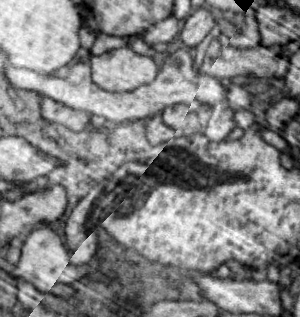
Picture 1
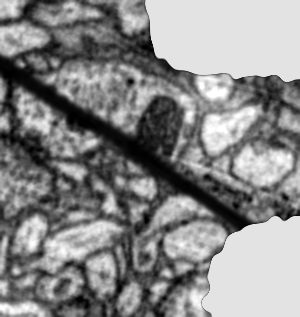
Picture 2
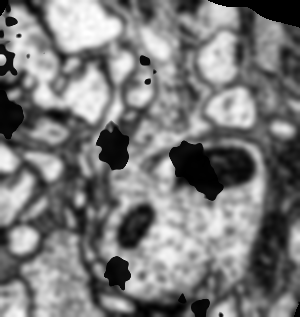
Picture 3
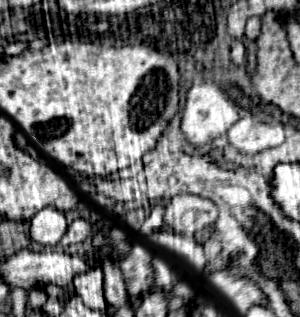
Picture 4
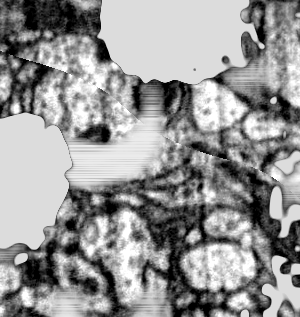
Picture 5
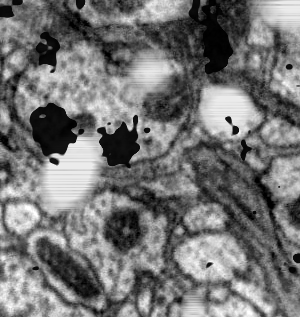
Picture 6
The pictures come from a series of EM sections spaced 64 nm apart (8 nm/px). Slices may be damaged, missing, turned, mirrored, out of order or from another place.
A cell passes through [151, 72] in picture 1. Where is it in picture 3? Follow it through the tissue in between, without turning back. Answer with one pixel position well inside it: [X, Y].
[85, 100]

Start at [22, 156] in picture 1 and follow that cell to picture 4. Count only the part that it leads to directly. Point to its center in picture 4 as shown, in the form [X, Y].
[252, 136]

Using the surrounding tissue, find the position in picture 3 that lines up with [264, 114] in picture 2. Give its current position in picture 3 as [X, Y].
[260, 74]

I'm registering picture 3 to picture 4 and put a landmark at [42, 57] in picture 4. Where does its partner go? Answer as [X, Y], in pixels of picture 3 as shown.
[203, 260]

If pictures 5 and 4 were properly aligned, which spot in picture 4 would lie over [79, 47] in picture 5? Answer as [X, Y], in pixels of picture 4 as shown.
[70, 55]

